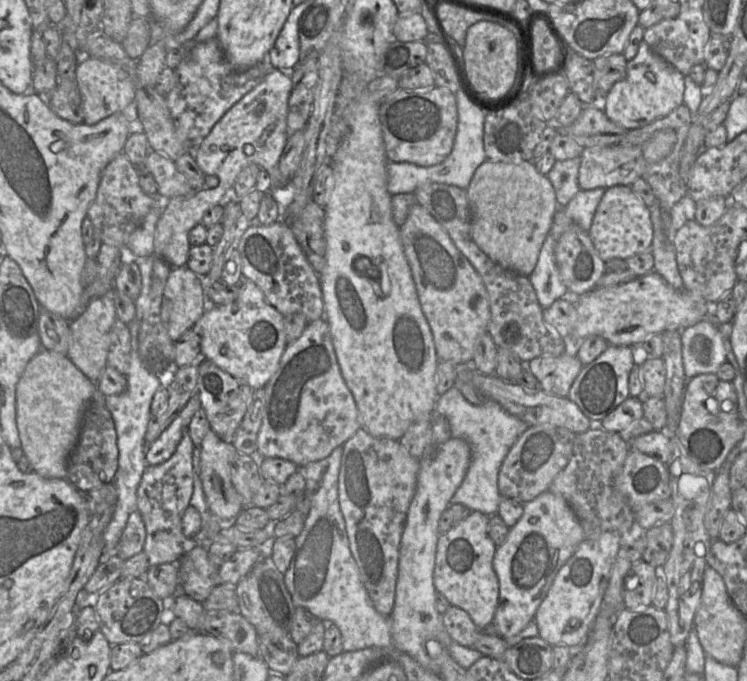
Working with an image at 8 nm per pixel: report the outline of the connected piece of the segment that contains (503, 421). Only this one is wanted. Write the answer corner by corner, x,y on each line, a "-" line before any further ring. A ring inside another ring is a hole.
455,385
438,397
435,413
448,420
452,437
464,439
471,448
469,468
450,503
462,504
471,511
479,511
487,516
497,514
502,499
498,489
501,465
511,447
529,425
508,413
492,399
488,399
484,405
470,403

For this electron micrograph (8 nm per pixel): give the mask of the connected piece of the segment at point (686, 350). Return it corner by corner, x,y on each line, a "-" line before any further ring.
704,319
681,331
682,360
687,379
699,374
715,374
726,361
724,337
714,319

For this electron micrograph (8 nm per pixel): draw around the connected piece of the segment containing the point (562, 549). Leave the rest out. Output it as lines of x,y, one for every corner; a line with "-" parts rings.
550,490
539,494
524,504
519,521
509,529
505,542
498,546
493,559
493,569
499,581
499,601
493,625
503,639
517,635
534,621
536,611
546,597
560,568
575,553
585,539
583,528
567,501

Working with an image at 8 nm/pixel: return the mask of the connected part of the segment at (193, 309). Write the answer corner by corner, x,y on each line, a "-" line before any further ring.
187,265
174,267
168,277
162,301
161,319
173,342
201,318
209,307
204,280

